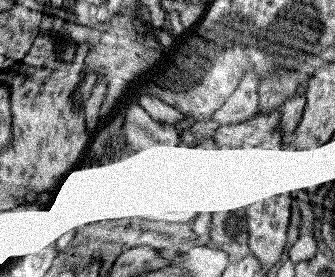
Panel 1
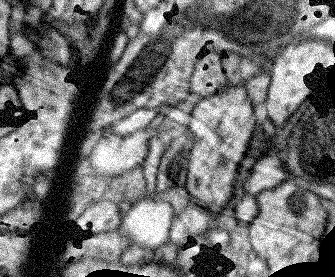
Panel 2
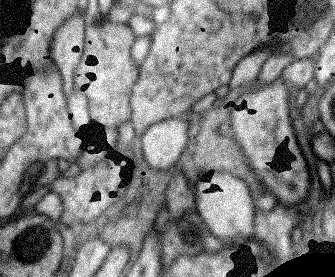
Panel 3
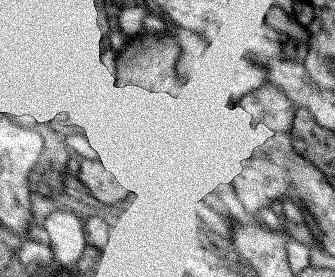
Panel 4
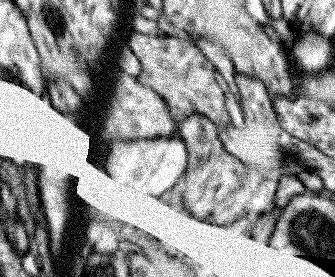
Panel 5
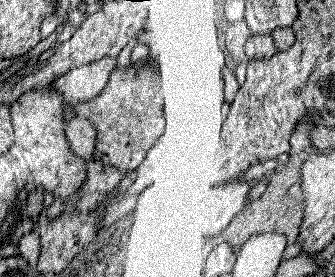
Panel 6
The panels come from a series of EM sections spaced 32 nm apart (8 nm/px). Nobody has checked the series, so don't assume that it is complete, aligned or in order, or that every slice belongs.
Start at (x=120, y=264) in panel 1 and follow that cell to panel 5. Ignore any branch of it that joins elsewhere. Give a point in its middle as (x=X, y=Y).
(x=101, y=240)

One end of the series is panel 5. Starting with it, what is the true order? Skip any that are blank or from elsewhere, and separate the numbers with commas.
5, 3, 6, 4, 2, 1

